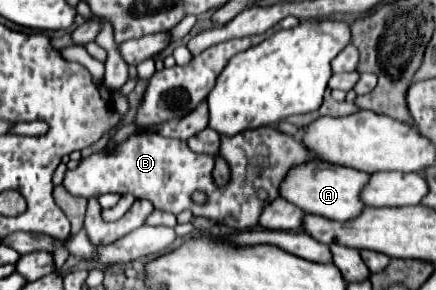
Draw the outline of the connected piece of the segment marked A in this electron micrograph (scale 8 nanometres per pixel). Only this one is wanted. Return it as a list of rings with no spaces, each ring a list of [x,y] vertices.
[[[313,160],[313,164],[301,164],[293,168],[289,176],[285,176],[285,184],[281,184],[281,198],[289,200],[291,204],[297,204],[307,214],[317,214],[317,216],[325,216],[337,222],[345,222],[359,216],[363,208],[359,194],[363,186],[367,184],[367,180],[369,180],[369,174],[359,172],[355,168],[345,168],[345,166],[323,162],[323,160]]]

